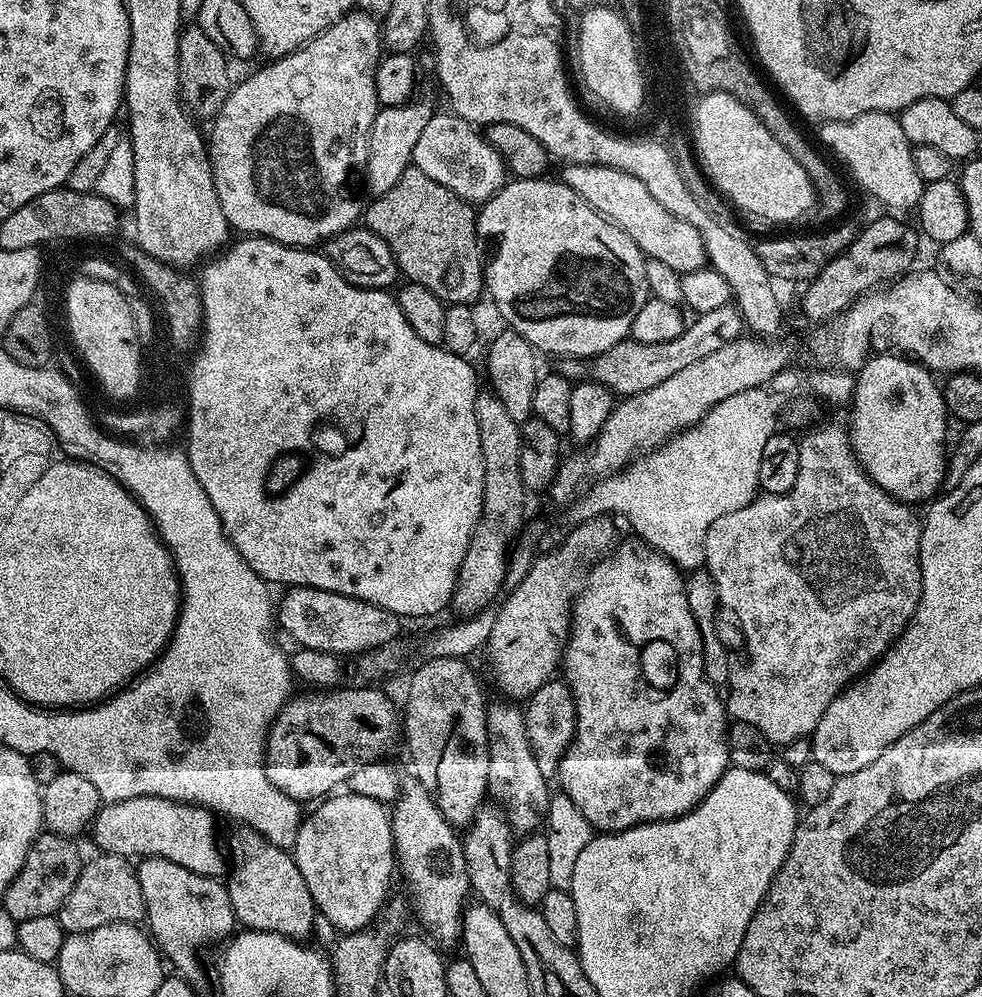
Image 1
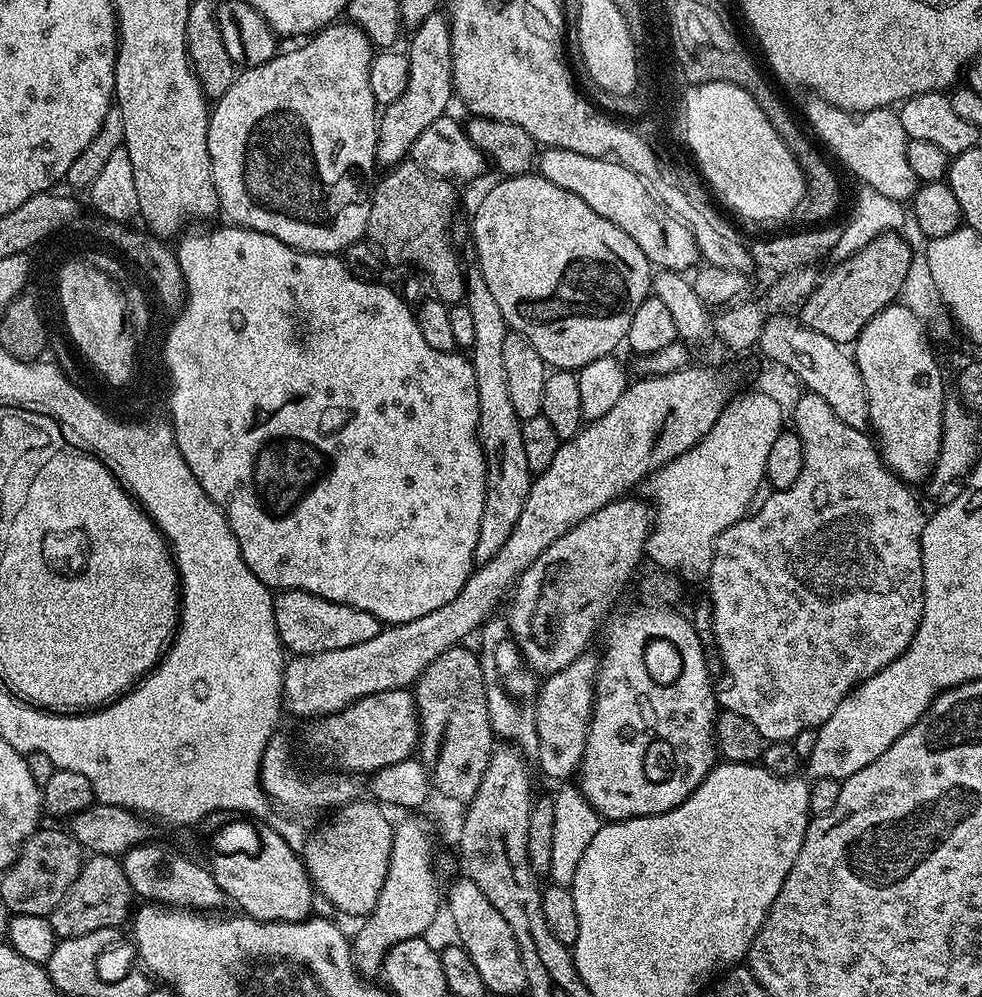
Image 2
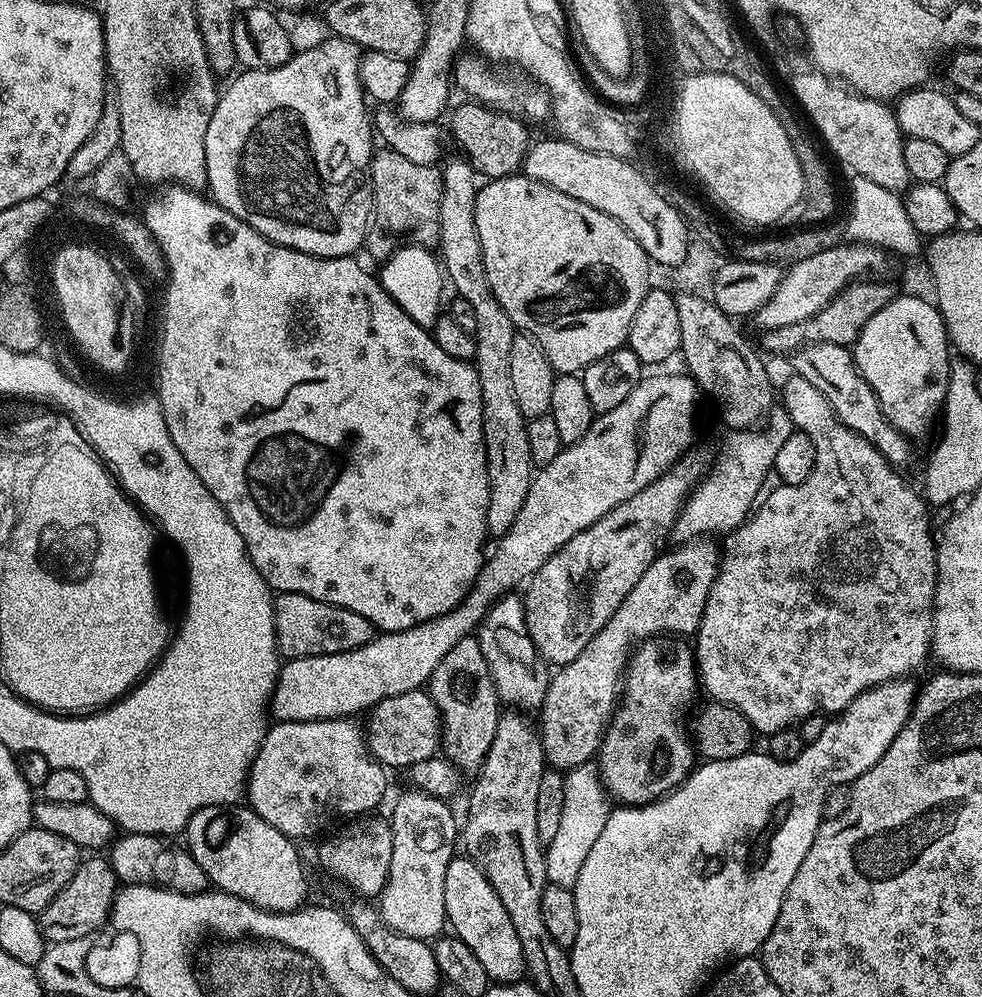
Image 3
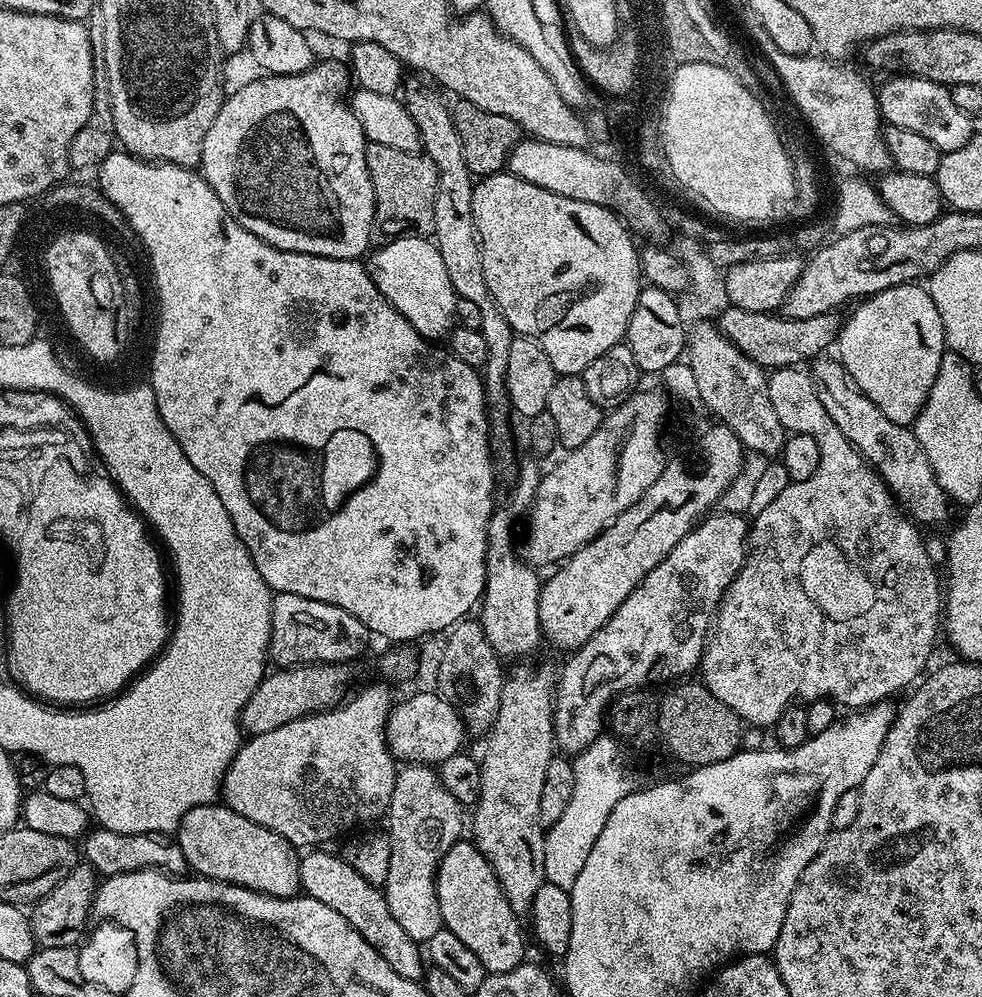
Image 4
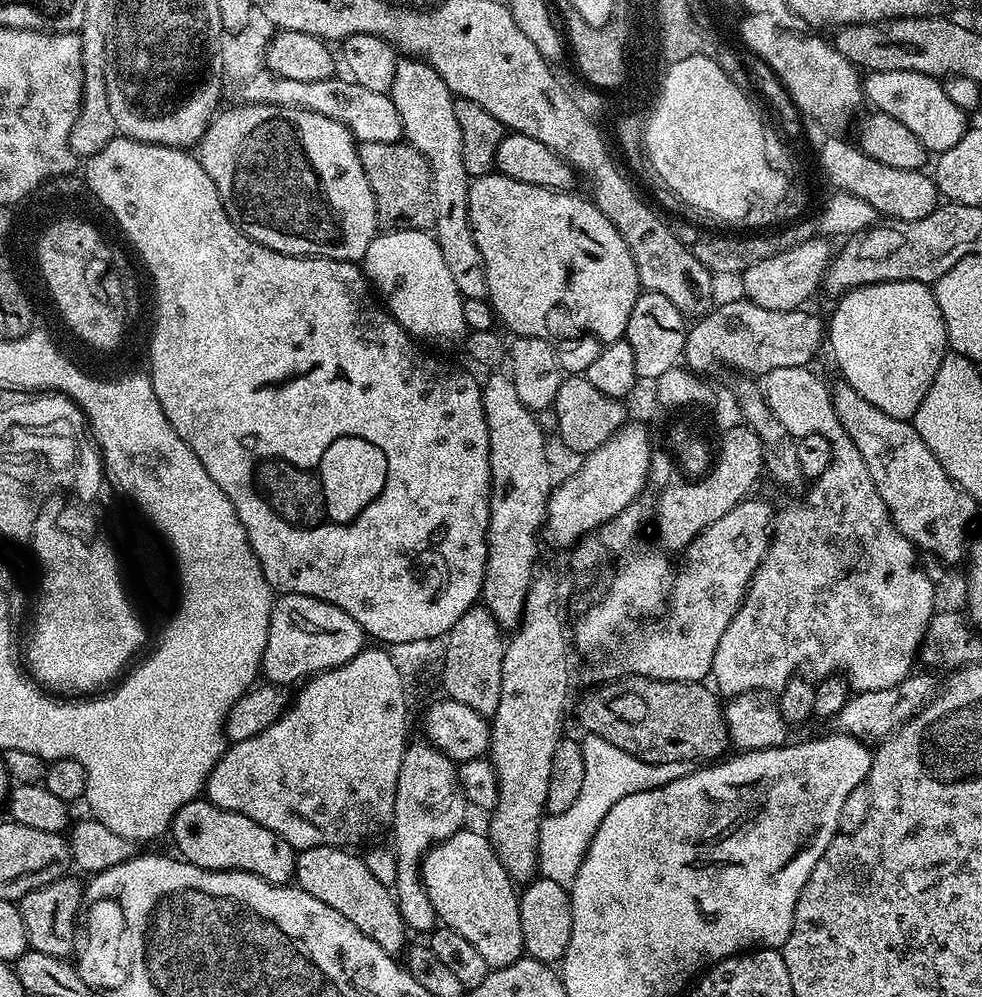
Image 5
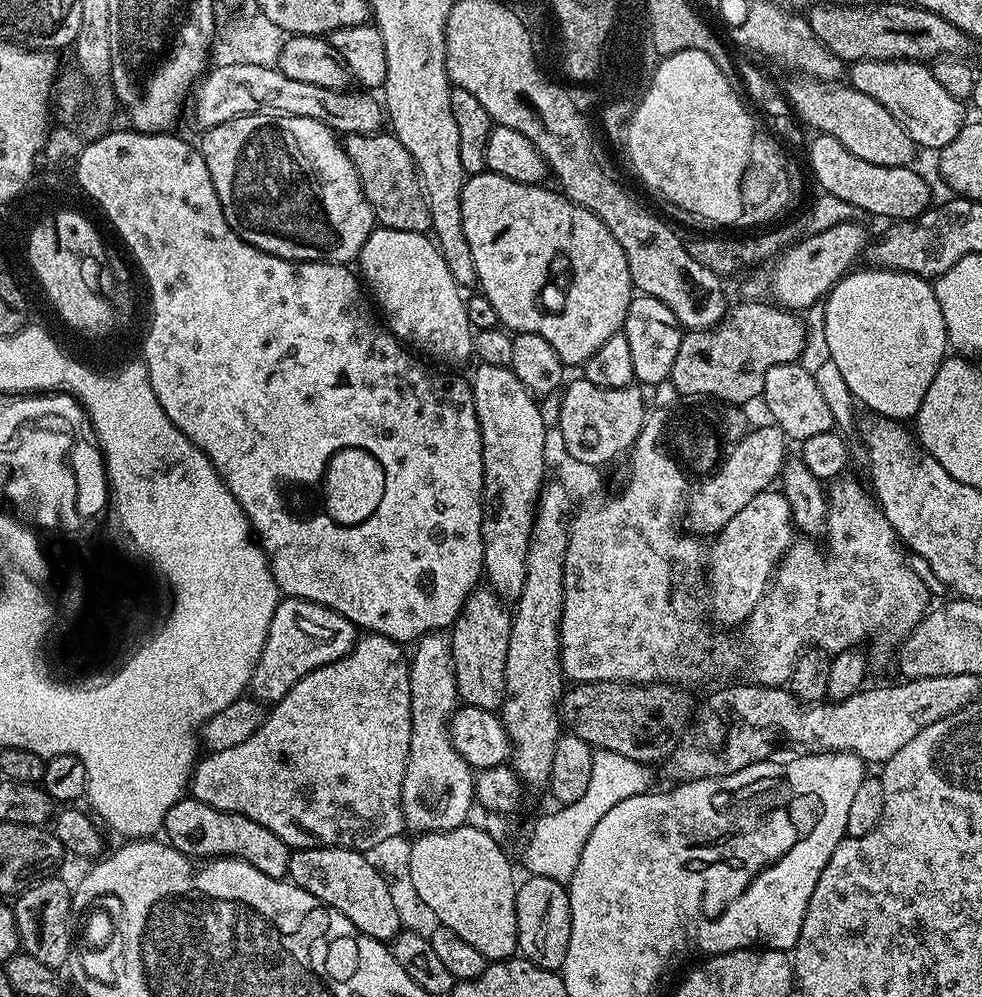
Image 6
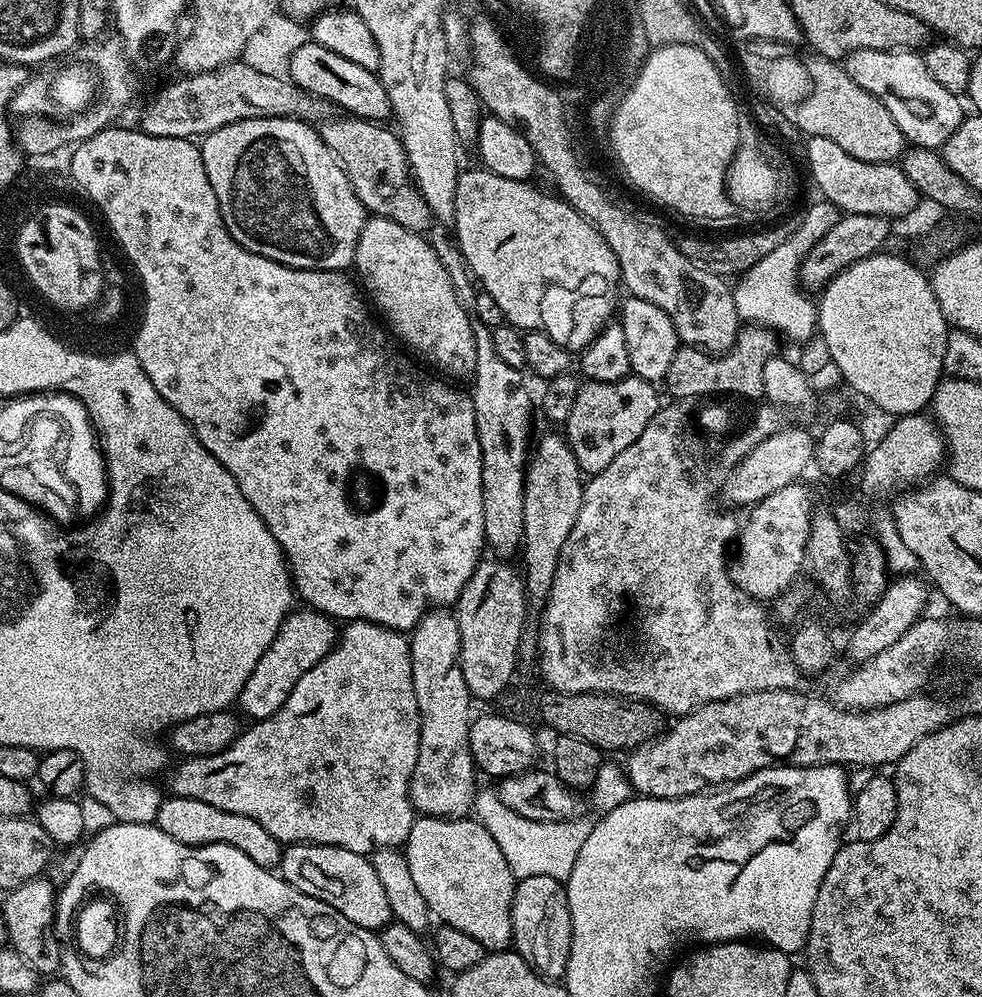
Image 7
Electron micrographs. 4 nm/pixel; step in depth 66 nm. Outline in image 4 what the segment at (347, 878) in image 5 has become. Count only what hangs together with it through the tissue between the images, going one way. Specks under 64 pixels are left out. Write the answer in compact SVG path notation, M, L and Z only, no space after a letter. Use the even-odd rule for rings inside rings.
M312 850L301 859L300 862L300 886L307 895L314 897L318 902L326 902L330 910L338 910L382 958L386 958L387 964L396 973L402 974L402 978L423 981L426 971L426 956L421 945L402 926L398 926L398 918L390 914L390 906L386 906L386 898L383 891L377 885L372 884L354 866L349 864L343 855L335 856L332 850Z

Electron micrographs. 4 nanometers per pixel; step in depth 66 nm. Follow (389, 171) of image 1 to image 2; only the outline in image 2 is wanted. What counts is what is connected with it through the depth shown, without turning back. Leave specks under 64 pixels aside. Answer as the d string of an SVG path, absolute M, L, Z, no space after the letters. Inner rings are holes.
M443 11L430 14L411 33L412 41L406 47L408 57L408 81L406 90L394 102L383 105L378 116L377 163L391 166L401 163L412 149L422 130L430 122L438 122L449 111L448 103L454 100L452 86L452 29L450 20Z

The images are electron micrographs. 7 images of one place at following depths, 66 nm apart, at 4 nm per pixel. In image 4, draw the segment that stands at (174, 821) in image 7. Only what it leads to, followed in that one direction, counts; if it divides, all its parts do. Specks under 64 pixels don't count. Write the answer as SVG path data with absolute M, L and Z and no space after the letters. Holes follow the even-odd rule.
M223 803L194 806L194 810L181 818L174 839L189 869L206 880L225 880L228 884L278 898L295 896L301 891L301 857L296 845L286 842L282 834L274 834L274 830L266 830L266 826L250 822L250 818L242 818L242 814Z

